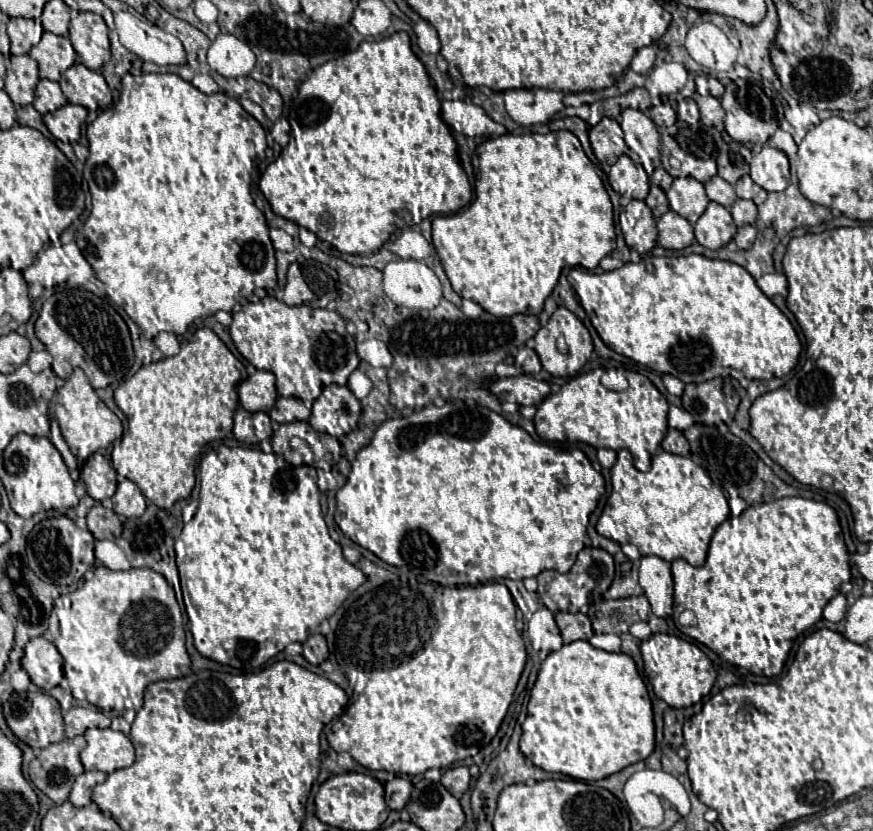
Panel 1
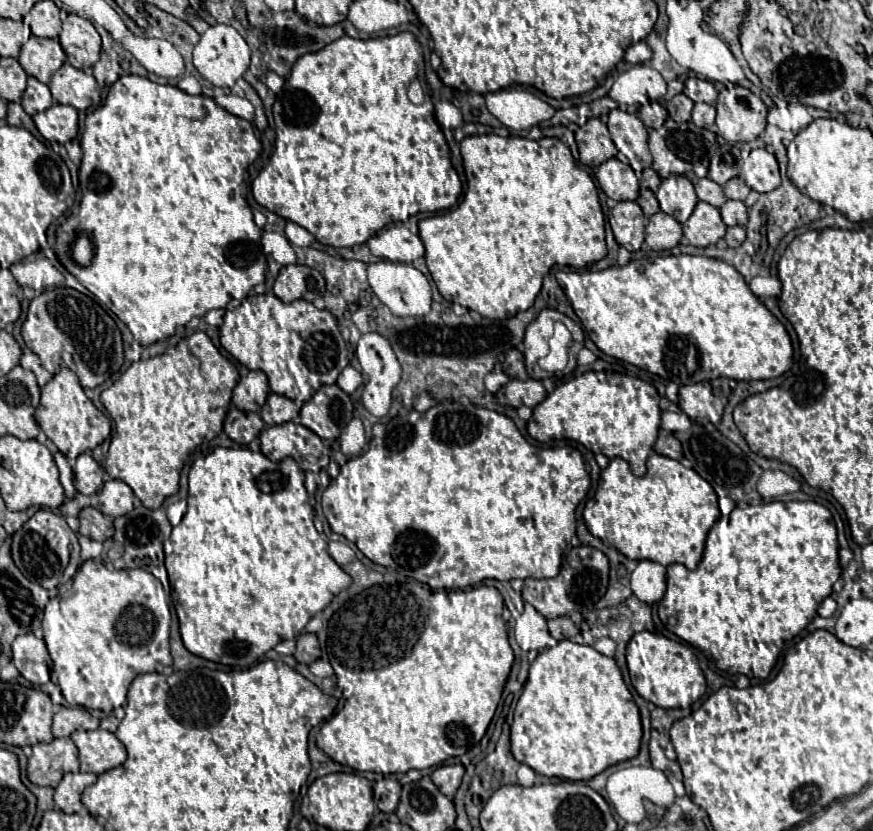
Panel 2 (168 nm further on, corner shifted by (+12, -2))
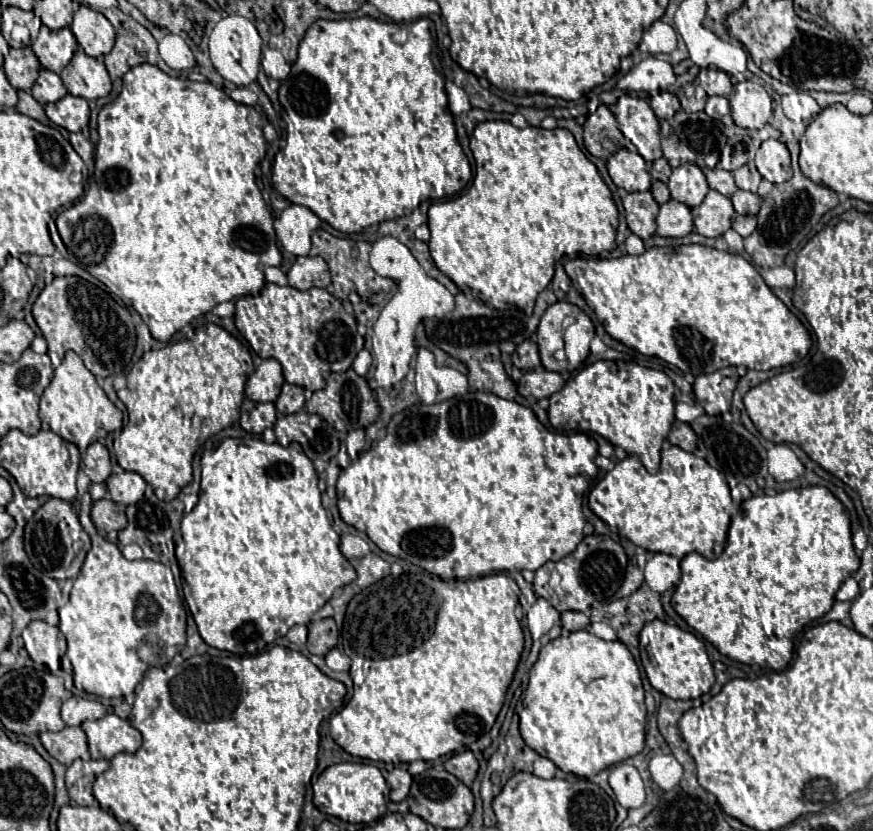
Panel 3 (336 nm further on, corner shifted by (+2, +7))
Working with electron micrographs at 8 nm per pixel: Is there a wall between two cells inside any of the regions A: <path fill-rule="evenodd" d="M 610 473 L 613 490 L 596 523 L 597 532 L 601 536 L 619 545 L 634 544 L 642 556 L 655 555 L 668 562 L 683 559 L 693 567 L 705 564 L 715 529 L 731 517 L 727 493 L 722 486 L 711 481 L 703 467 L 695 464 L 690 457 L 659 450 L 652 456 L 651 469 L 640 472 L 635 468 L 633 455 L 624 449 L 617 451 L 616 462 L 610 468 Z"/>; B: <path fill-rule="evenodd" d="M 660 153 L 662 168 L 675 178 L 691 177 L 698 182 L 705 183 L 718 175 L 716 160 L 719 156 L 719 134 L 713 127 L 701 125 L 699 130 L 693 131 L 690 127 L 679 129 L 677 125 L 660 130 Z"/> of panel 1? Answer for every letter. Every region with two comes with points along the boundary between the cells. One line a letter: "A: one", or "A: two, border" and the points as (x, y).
A: one
B: one

